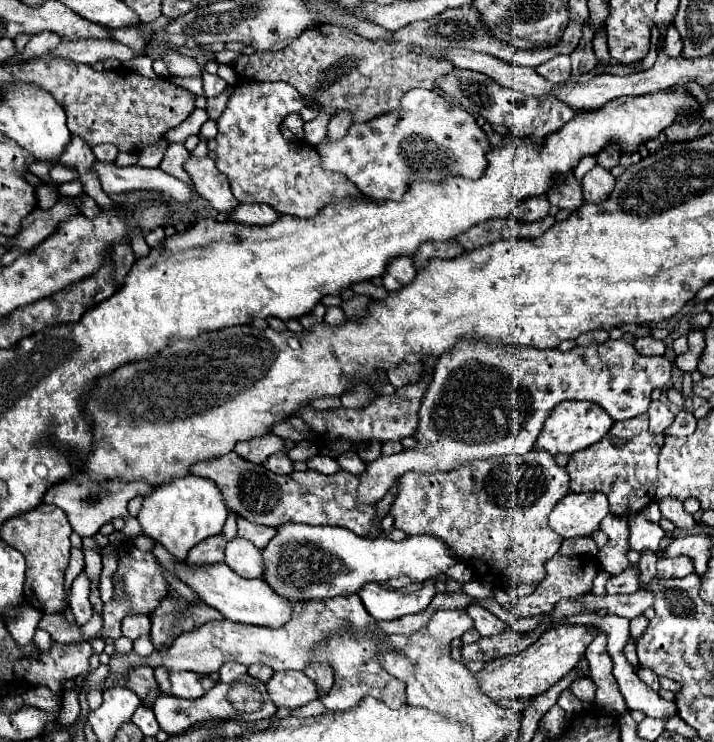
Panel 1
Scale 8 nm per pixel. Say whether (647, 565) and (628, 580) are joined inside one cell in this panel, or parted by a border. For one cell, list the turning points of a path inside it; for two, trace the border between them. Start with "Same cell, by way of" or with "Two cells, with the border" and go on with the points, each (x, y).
Two cells, with the border (638, 565), (638, 567), (640, 568), (640, 578), (638, 579), (639, 588)

